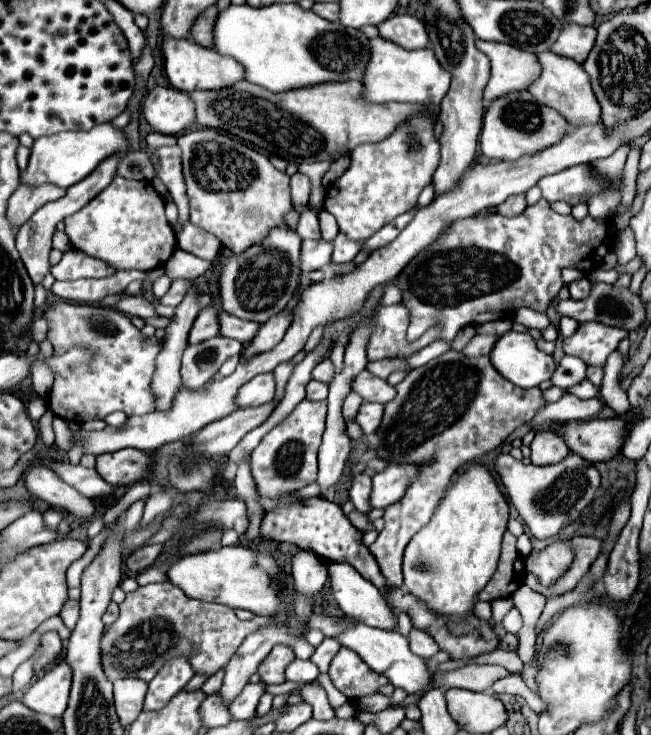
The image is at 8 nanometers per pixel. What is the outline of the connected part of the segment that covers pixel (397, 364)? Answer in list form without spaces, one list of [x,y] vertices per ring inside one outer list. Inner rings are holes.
[[[381,360],[381,362],[369,362],[367,364],[367,370],[373,372],[375,376],[379,374],[381,378],[387,378],[393,370],[397,368],[405,368],[405,370],[411,370],[403,360]]]

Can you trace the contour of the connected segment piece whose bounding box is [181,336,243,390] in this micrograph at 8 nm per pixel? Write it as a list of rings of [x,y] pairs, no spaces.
[[[215,336],[201,344],[187,346],[181,364],[181,378],[185,388],[191,390],[201,388],[229,356],[239,354],[241,350],[243,346],[239,344],[239,340],[231,340],[223,336]]]

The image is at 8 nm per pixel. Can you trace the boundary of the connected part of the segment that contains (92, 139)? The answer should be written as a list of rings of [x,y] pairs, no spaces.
[[[97,124],[87,132],[59,132],[53,136],[37,138],[31,148],[27,170],[21,172],[21,184],[31,188],[37,188],[43,184],[69,188],[79,180],[87,178],[99,166],[101,160],[105,160],[115,152],[123,152],[125,148],[127,148],[127,140],[123,132],[119,128],[113,128],[111,124]]]

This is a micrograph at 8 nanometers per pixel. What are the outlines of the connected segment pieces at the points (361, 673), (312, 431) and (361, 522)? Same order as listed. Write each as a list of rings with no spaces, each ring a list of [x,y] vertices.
[[[341,646],[339,654],[333,658],[333,662],[329,666],[329,676],[331,676],[333,684],[351,702],[357,702],[363,696],[375,694],[383,684],[389,682],[385,676],[371,670],[363,662],[363,658],[357,652],[349,650],[347,646]]]
[[[303,400],[287,420],[277,424],[251,454],[251,474],[257,484],[259,496],[279,498],[291,490],[305,488],[317,480],[317,450],[325,432],[327,402]]]
[[[351,512],[349,516],[347,516],[349,520],[351,520],[351,524],[357,528],[357,530],[361,530],[361,532],[367,532],[367,530],[373,530],[373,524],[367,520],[367,516],[365,514],[361,514],[361,512]]]

